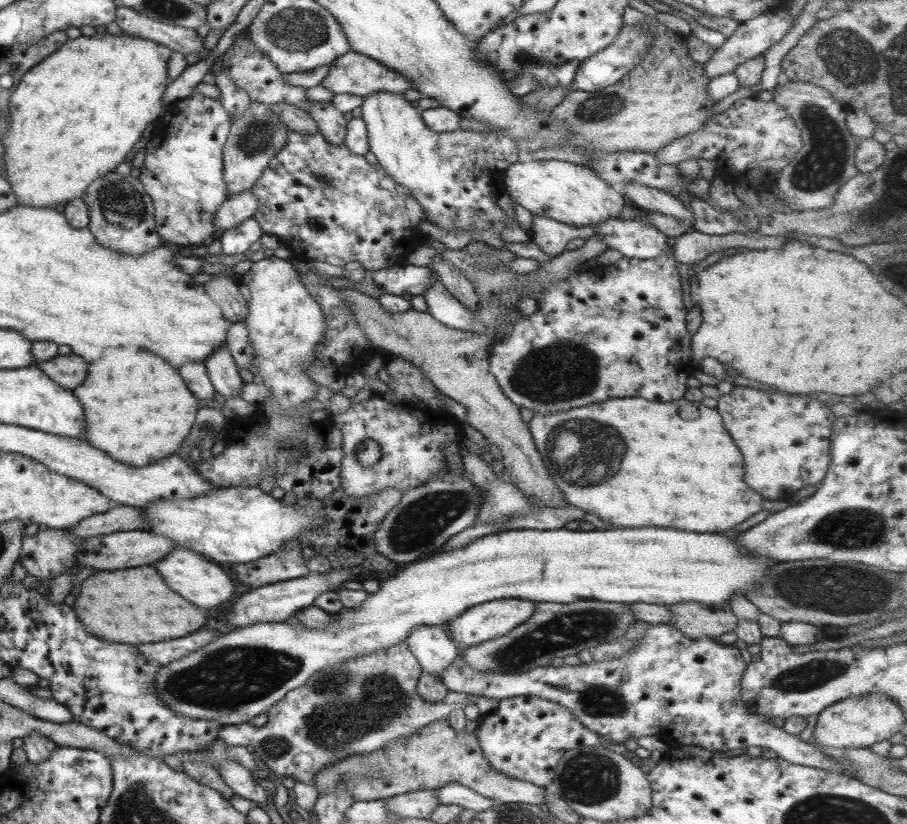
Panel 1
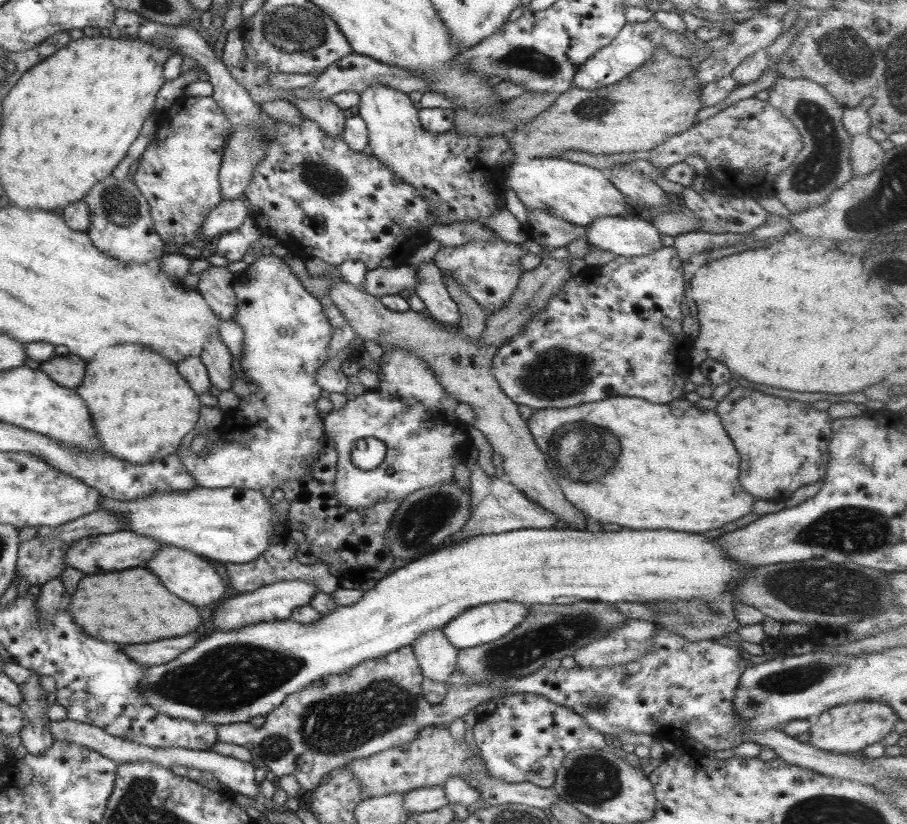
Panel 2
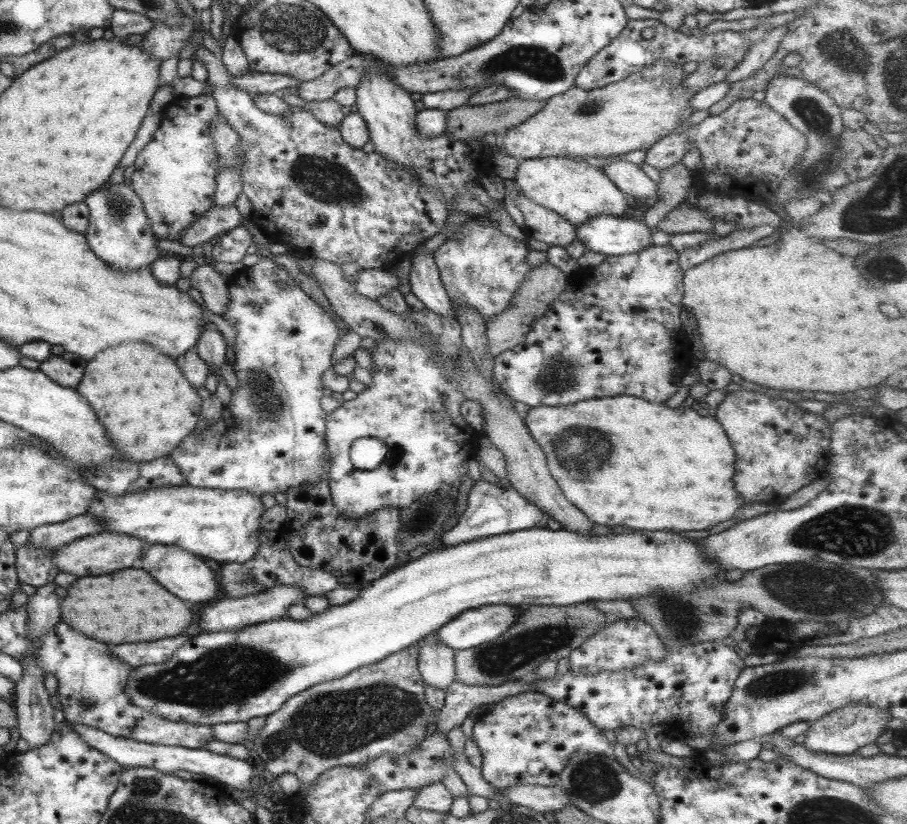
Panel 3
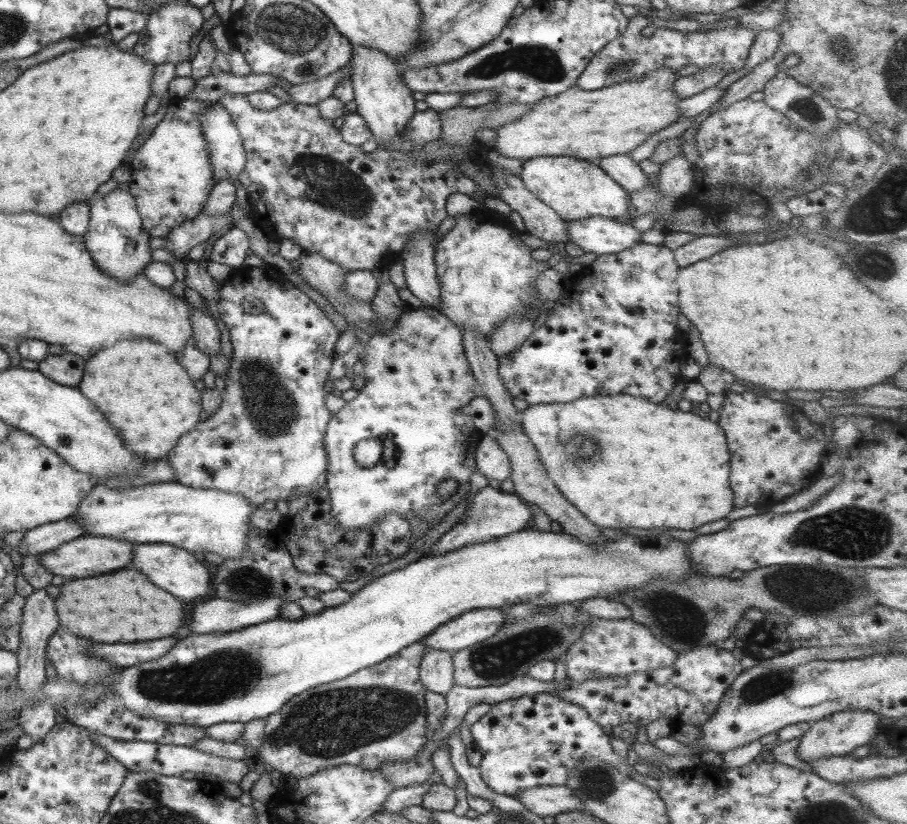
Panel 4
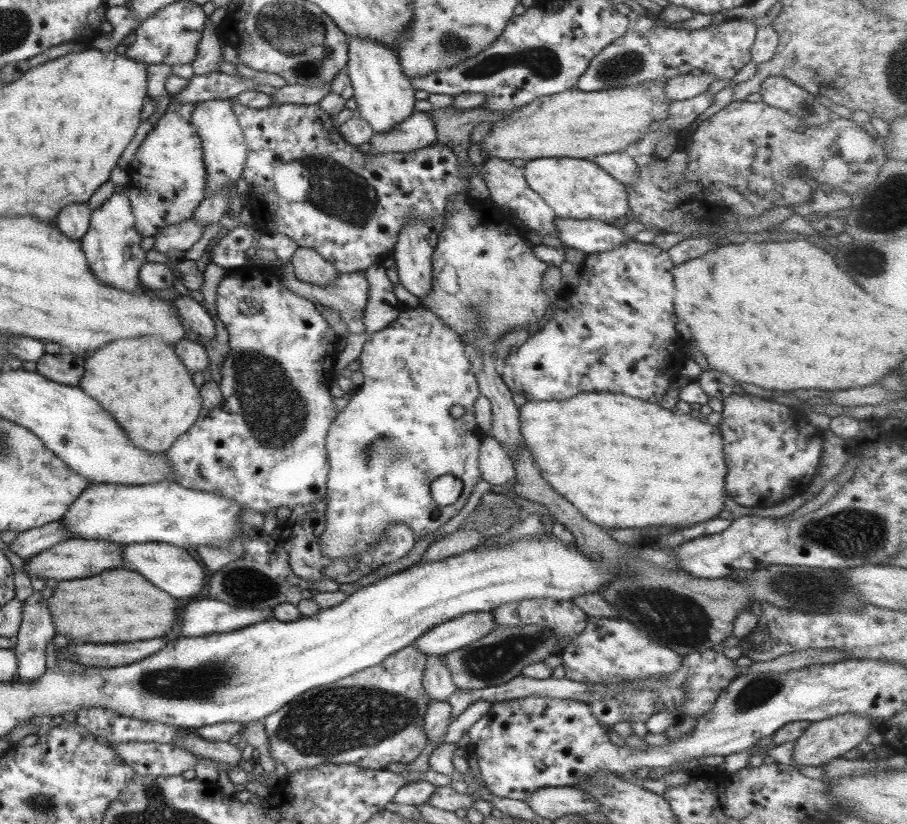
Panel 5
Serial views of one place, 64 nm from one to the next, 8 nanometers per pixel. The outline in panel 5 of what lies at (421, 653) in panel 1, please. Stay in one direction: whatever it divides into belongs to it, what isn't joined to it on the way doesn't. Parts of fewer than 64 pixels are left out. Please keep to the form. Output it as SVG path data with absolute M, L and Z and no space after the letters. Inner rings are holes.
M442 656L427 657L421 684L430 700L447 701L458 689L452 683L450 674L443 664Z

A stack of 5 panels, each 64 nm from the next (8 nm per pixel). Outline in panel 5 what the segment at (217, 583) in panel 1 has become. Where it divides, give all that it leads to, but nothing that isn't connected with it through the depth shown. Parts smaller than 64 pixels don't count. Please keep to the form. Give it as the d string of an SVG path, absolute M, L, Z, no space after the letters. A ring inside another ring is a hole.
M147 542L143 544L127 544L121 552L121 568L135 570L145 580L149 580L155 588L167 592L173 598L193 598L203 588L202 566L193 556L192 551L171 544Z

